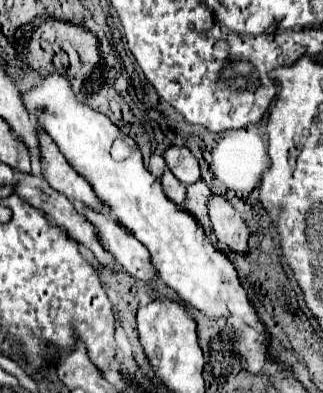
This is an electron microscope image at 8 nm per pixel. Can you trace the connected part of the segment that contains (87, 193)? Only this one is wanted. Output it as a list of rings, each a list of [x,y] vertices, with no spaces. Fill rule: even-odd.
[[[38,130],[38,134],[40,134],[40,150],[42,150],[42,172],[48,184],[54,190],[62,192],[74,204],[86,204],[94,210],[106,212],[104,204],[100,204],[100,200],[94,196],[92,186],[82,176],[76,174],[76,170],[66,162],[66,158],[60,154],[60,150],[50,140],[50,136],[42,130]]]

